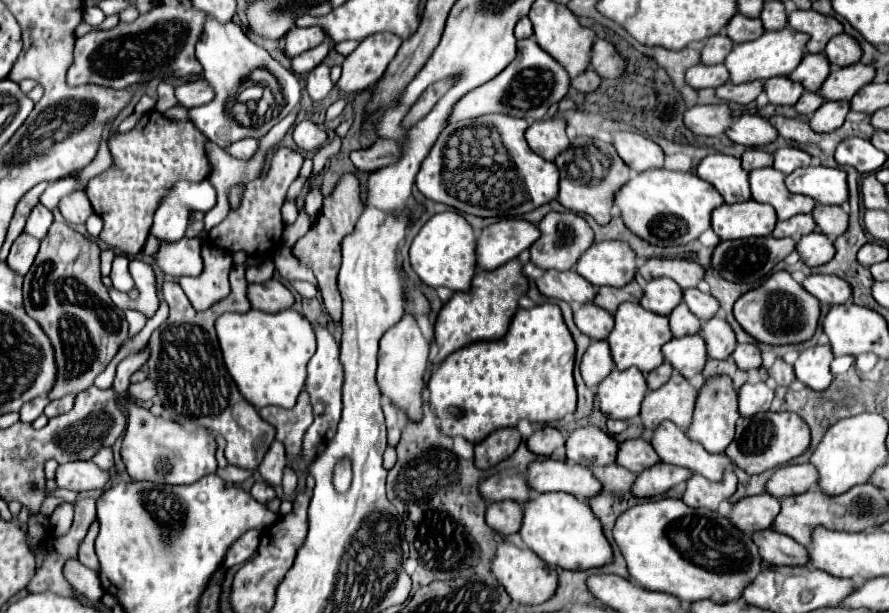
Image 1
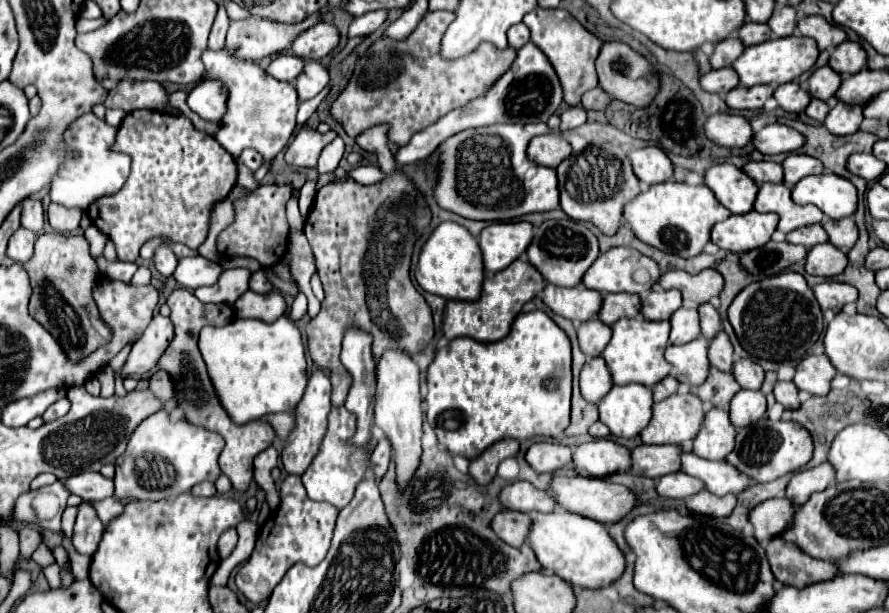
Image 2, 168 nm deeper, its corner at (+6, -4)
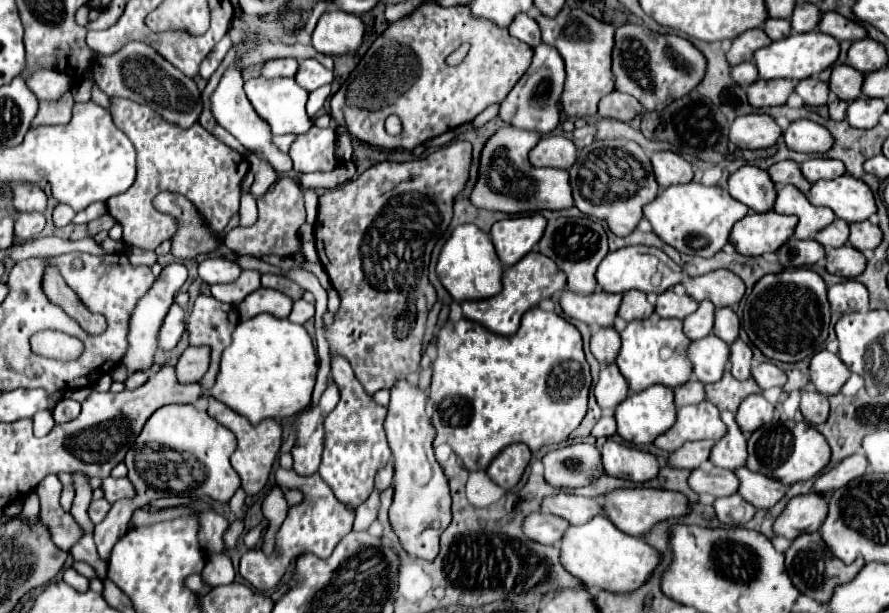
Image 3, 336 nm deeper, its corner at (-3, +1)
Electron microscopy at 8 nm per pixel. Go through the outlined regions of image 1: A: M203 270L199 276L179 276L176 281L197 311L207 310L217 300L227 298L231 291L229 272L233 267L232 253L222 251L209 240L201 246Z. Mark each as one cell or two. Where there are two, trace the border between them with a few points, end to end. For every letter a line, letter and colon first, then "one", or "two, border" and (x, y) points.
A: one

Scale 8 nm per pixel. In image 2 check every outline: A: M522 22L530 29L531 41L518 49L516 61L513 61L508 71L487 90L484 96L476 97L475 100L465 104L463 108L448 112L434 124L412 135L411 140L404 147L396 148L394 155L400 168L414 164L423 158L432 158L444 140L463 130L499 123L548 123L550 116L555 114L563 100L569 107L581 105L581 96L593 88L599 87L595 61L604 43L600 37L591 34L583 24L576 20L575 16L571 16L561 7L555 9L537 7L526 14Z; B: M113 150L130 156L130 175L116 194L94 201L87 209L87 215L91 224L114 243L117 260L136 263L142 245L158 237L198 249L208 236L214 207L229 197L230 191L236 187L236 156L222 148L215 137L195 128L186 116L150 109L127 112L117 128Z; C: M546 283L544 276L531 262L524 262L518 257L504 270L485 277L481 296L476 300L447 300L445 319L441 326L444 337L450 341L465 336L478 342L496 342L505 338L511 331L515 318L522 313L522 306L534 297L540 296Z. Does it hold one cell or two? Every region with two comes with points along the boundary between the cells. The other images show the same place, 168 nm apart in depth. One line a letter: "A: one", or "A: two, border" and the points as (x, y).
A: two, border (530, 41), (547, 57), (547, 60), (553, 67), (561, 87), (563, 99)
B: one
C: one

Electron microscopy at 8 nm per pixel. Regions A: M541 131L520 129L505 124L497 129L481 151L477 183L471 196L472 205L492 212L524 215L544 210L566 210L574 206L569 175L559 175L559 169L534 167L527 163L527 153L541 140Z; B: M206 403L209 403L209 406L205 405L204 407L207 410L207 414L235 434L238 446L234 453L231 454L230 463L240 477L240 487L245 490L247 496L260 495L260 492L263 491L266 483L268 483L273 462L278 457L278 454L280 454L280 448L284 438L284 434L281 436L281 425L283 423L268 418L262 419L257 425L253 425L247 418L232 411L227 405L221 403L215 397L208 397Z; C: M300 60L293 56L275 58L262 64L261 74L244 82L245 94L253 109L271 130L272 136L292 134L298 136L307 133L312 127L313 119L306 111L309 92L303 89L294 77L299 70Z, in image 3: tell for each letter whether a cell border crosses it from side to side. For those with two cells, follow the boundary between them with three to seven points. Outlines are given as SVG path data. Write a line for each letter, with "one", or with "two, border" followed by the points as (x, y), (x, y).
A: one
B: one
C: two, border (261, 74), (269, 78), (293, 78)

